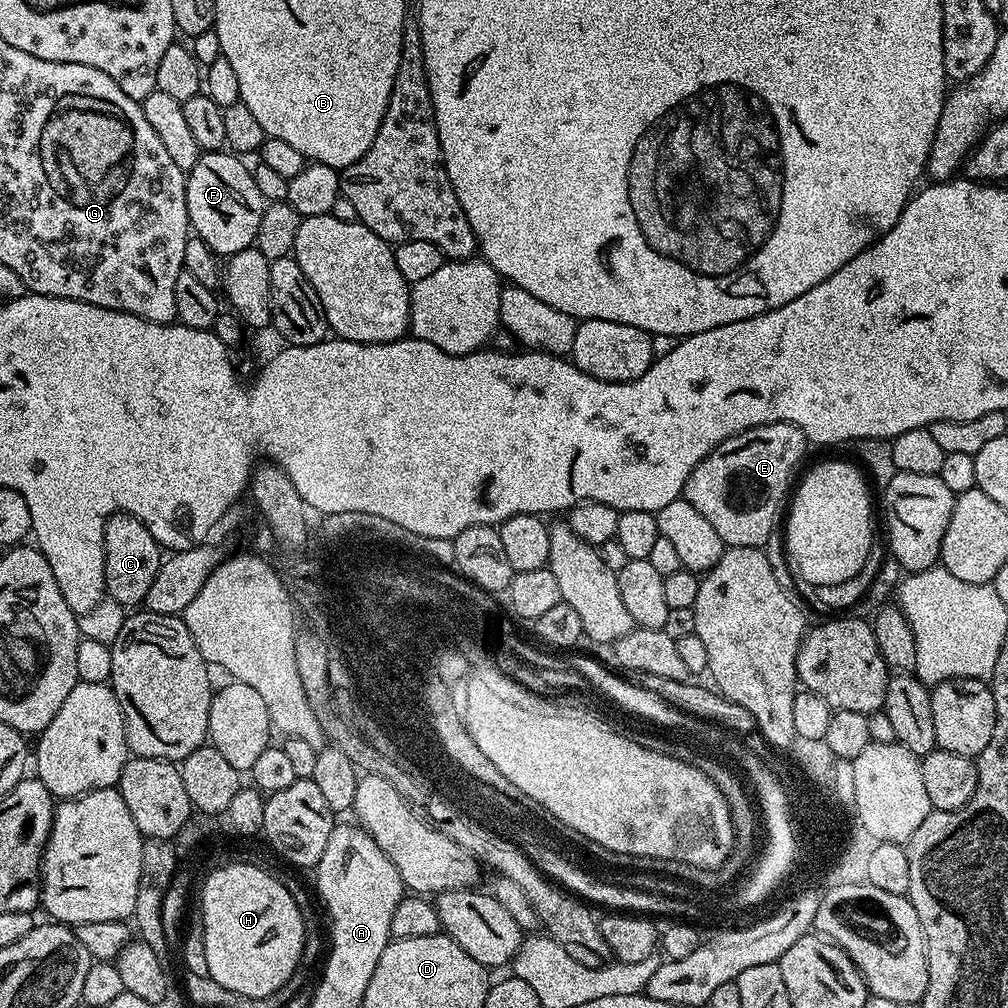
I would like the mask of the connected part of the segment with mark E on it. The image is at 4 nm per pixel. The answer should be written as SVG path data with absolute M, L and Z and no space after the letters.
M763 424L734 434L726 438L726 442L718 445L710 455L702 458L698 466L694 466L684 487L683 499L688 500L690 506L694 506L694 510L698 510L698 514L702 514L706 522L710 522L710 526L714 526L718 538L722 538L725 546L764 548L776 528L776 523L777 528L781 523L782 513L790 496L790 485L793 483L792 471L799 466L800 459L804 456L804 444L806 445L804 431L794 424Z

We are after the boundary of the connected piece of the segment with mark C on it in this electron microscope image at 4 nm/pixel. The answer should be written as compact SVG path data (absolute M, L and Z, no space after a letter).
M115 512L104 527L104 587L111 599L123 606L143 605L146 590L154 582L162 563L162 549L150 534L148 527L129 512Z

